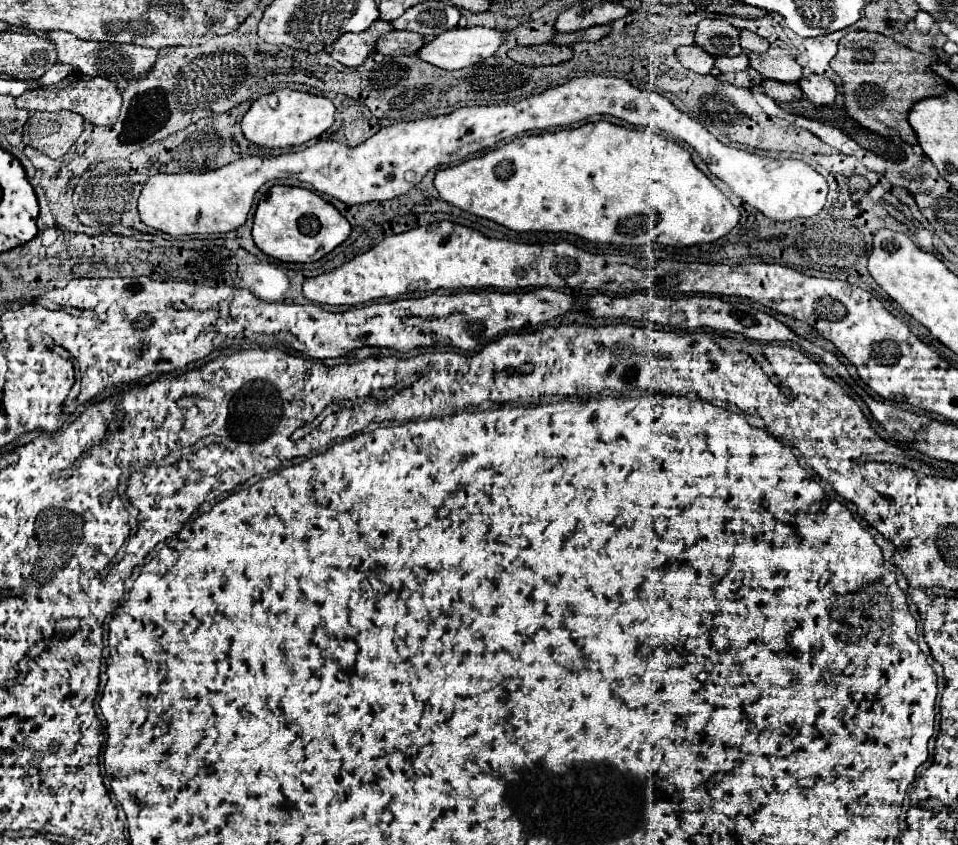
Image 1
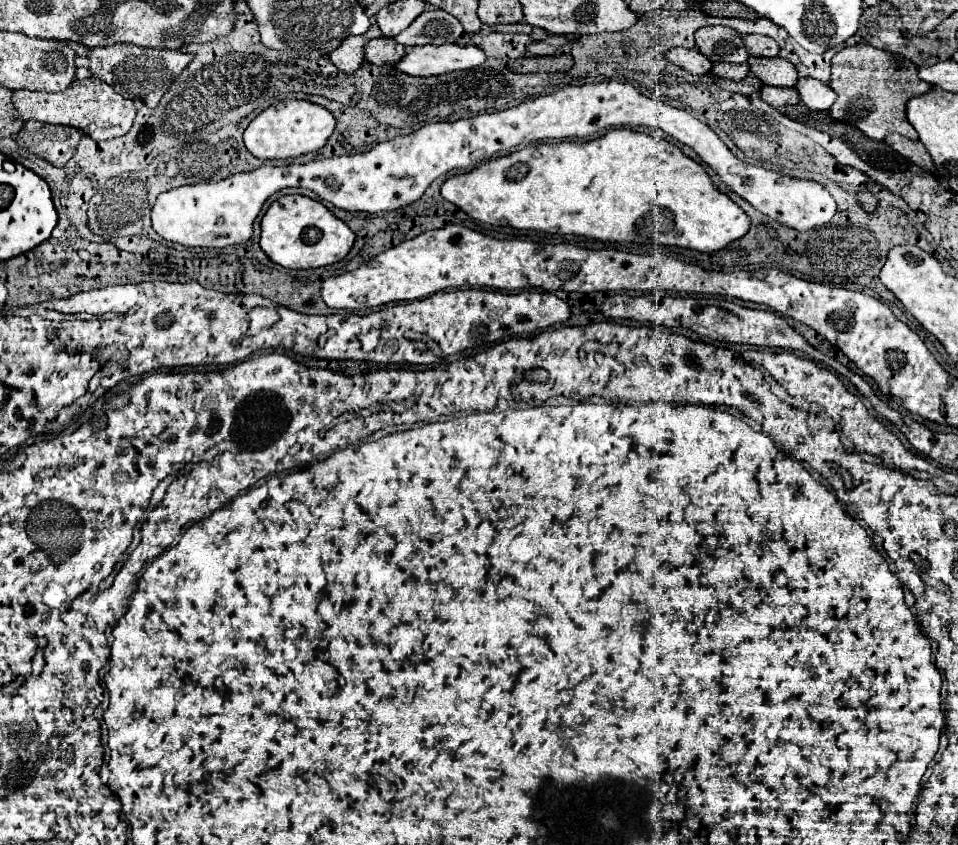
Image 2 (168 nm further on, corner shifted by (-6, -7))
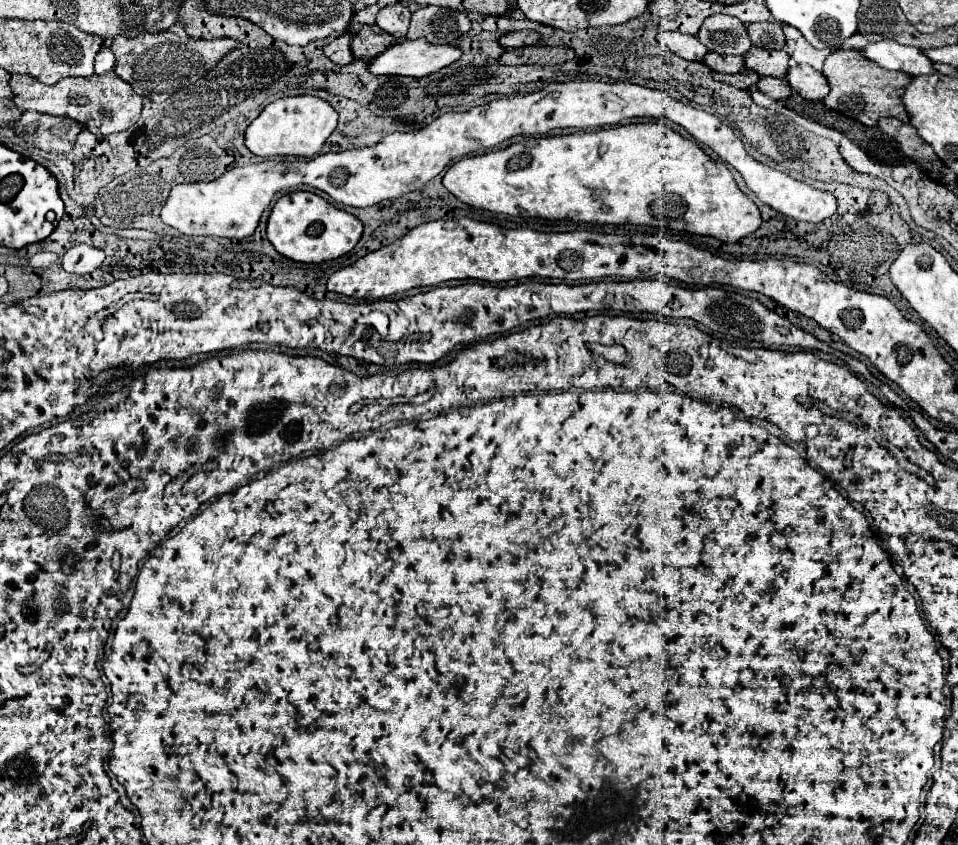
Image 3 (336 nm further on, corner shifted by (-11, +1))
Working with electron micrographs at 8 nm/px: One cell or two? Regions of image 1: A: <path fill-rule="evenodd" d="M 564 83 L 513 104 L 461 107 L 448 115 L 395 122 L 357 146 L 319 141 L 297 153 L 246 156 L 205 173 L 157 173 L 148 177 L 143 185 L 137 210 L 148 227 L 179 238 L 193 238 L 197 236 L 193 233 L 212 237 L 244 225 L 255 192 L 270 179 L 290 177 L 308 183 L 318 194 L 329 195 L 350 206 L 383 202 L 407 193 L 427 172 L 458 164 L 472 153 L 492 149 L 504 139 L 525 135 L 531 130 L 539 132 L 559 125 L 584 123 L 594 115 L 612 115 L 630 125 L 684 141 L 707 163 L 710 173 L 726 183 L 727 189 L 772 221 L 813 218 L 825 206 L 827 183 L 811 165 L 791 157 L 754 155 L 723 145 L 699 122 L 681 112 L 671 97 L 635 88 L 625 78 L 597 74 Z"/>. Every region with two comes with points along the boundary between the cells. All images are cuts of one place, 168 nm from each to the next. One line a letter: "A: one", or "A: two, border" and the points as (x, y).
A: one

